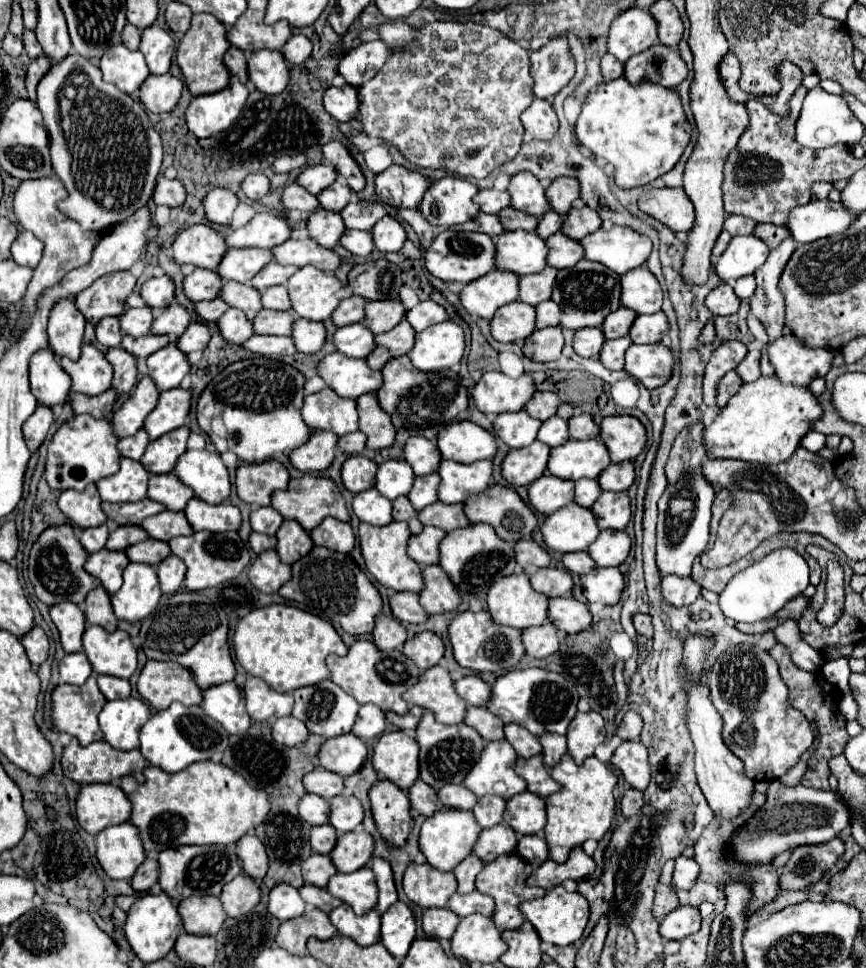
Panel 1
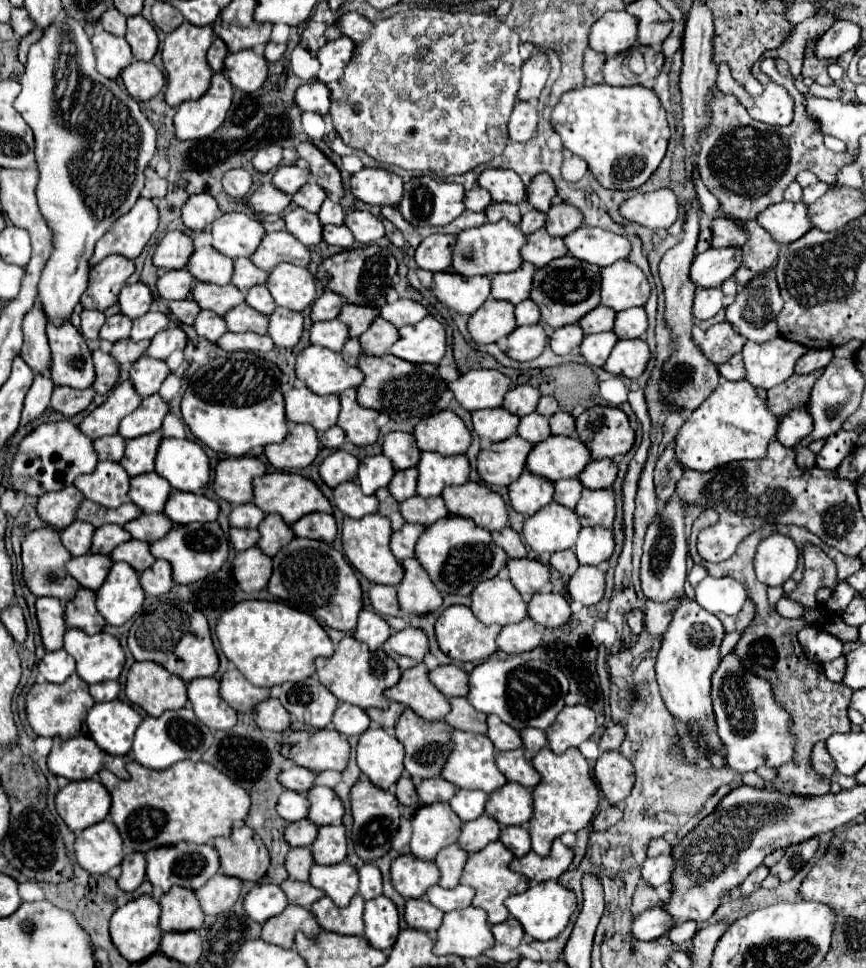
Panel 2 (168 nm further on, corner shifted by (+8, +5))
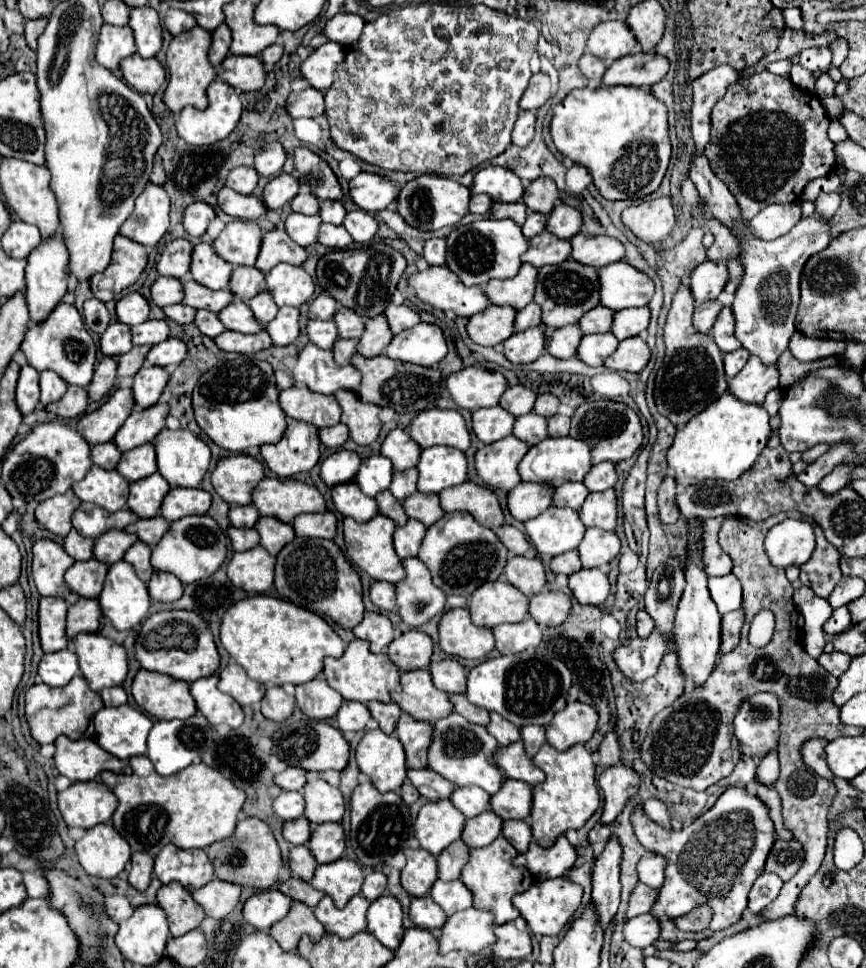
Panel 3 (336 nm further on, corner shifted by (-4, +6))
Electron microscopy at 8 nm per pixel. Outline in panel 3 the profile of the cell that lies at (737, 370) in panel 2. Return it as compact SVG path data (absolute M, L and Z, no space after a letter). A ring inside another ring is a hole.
M737 349L733 353L727 353L725 355L725 375L727 375L727 379L735 377L745 367L747 359L749 359L747 349Z

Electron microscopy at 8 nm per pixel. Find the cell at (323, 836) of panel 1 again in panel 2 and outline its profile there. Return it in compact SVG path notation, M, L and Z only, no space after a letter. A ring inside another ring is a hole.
M307 818L285 826L285 842L291 848L295 848L295 846L309 848L311 840L315 840L315 838L317 838L317 826L313 822L307 822Z

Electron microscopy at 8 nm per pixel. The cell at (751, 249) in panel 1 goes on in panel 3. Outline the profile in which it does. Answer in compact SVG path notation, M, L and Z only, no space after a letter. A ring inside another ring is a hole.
M703 261L691 273L691 293L697 301L715 299L729 279L727 261Z

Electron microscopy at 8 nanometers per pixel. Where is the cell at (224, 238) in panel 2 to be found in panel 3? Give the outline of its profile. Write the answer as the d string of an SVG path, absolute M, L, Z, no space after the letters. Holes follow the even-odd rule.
M231 221L225 225L221 235L213 241L219 257L233 265L255 265L263 231L255 221Z

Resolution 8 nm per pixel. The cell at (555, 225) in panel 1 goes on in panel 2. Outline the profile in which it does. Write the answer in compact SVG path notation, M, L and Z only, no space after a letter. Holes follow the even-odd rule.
M533 208L523 214L523 220L521 220L521 224L519 224L519 228L521 228L521 232L523 232L525 236L533 234L535 230L539 230L539 228L543 228L543 226L545 226L545 214L539 212L539 210L533 210Z

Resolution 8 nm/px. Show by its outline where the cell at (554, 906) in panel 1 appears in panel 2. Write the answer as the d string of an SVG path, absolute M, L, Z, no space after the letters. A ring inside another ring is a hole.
M547 880L547 882L531 884L527 892L507 898L505 906L507 906L509 914L515 920L519 920L519 924L525 930L525 934L533 936L535 940L551 940L567 926L569 916L577 908L577 898L575 898L575 894L571 890L563 888L557 880Z

